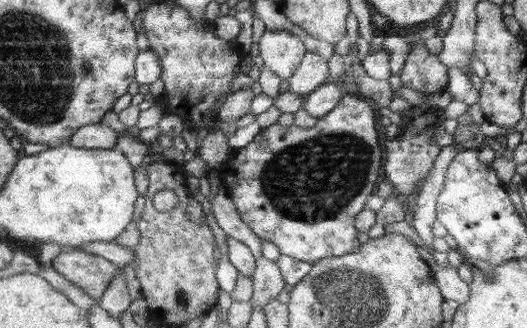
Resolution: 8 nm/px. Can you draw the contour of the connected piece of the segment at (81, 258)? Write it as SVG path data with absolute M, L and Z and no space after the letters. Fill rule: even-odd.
M65 249L53 260L53 269L66 277L72 284L81 287L90 297L99 300L105 289L120 269L105 257L85 252L82 249Z

